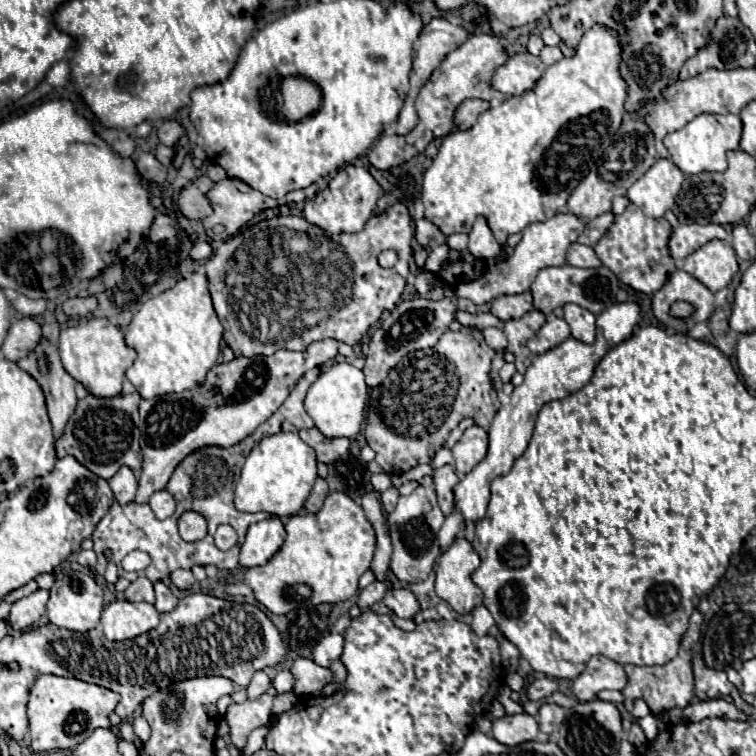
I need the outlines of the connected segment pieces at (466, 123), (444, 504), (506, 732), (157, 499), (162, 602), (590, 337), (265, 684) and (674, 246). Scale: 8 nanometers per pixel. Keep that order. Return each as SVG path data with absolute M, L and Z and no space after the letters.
M468 99L468 101L464 101L456 109L456 115L454 115L456 127L458 129L470 129L476 123L476 119L480 117L480 113L484 113L488 107L490 107L490 103L482 101L482 99Z
M444 465L434 471L434 485L438 495L438 505L442 513L450 515L454 511L454 499L452 499L452 487L458 483L458 477L454 473L454 465Z
M520 713L520 715L504 715L496 721L492 721L492 735L502 745L514 747L524 741L534 741L538 735L538 723L532 715Z
M156 491L150 497L148 505L154 511L156 519L168 519L174 513L174 509L176 509L176 501L174 501L174 497L168 491Z
M158 581L154 585L154 591L156 591L156 603L154 603L154 607L156 607L158 613L168 613L168 611L176 609L178 597L174 597L174 593L164 583Z
M564 305L564 321L570 325L572 337L582 343L594 343L596 337L596 315L578 307L578 305Z
M258 671L258 673L252 677L250 685L246 687L246 691L248 691L248 699L256 699L256 697L260 697L260 695L266 693L268 689L270 689L270 679L268 679L268 675L266 675L264 671Z
M678 225L670 237L670 253L676 259L676 265L682 267L682 261L694 253L696 249L700 249L700 245L706 245L712 239L728 239L728 233L722 225Z

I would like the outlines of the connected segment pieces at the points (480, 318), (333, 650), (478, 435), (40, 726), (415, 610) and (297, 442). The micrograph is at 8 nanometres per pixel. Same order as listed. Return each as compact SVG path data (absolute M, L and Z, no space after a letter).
M460 311L456 313L456 319L466 325L466 327L474 327L474 329L486 329L486 327L502 327L502 323L492 315L492 313L466 313L466 311Z
M332 633L332 635L324 637L312 651L314 663L318 663L322 667L330 667L330 663L340 657L342 645L344 645L344 637L338 635L338 633Z
M478 425L468 427L452 447L458 475L464 477L470 469L474 469L486 457L486 451L488 451L486 429L478 427Z
M40 675L34 687L30 689L30 701L28 701L28 719L30 719L30 747L32 751L44 753L54 749L74 749L84 739L92 735L98 727L112 727L108 721L108 715L118 705L120 697L112 693L110 689L58 677L58 675Z
M390 589L384 595L384 605L388 605L398 617L404 619L414 619L420 613L420 605L416 601L416 597L412 595L412 591L408 589Z
M280 431L272 437L264 437L248 455L240 481L236 485L234 505L244 513L266 511L278 517L298 515L308 499L316 481L316 453L306 445L298 433Z

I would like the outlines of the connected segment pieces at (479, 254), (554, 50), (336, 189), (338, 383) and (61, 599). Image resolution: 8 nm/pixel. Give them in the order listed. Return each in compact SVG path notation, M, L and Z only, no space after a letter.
M482 217L476 219L472 231L470 231L470 243L468 243L468 251L476 257L476 259L488 259L500 253L500 245L496 243L490 227L486 225L486 221Z
M544 47L542 53L540 53L540 59L546 65L554 65L556 61L560 61L560 57L564 57L564 55L562 55L562 51L558 47Z
M346 165L338 171L338 175L328 183L328 187L316 193L314 199L306 201L304 205L304 219L328 233L358 233L364 229L366 221L370 219L378 197L382 195L380 185L364 167Z
M334 363L310 385L304 407L324 437L352 439L362 429L366 403L368 403L368 387L364 383L364 373L350 363Z
M66 569L58 575L54 587L50 589L50 599L48 599L48 619L50 623L70 629L70 631L90 631L98 625L100 621L100 611L102 611L102 589L96 585L94 577Z

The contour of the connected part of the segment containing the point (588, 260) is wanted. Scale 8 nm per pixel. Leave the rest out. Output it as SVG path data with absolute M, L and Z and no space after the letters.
M572 243L570 249L568 249L568 265L582 267L582 269L592 269L592 267L600 267L602 261L596 257L592 247L580 245L580 243Z

